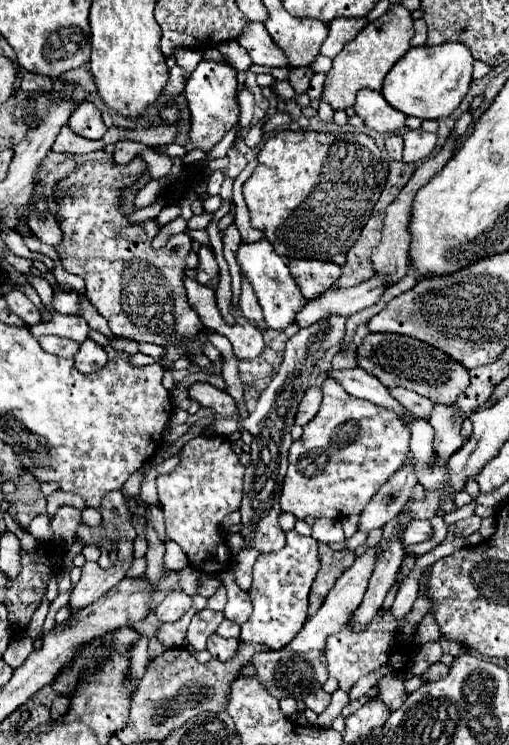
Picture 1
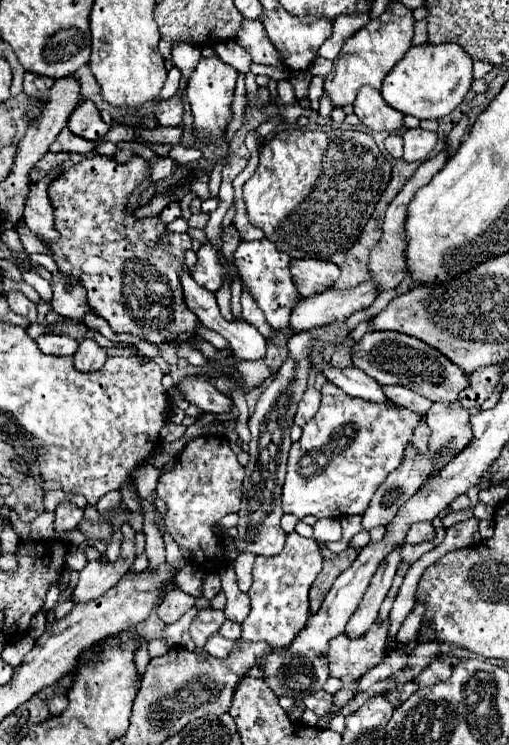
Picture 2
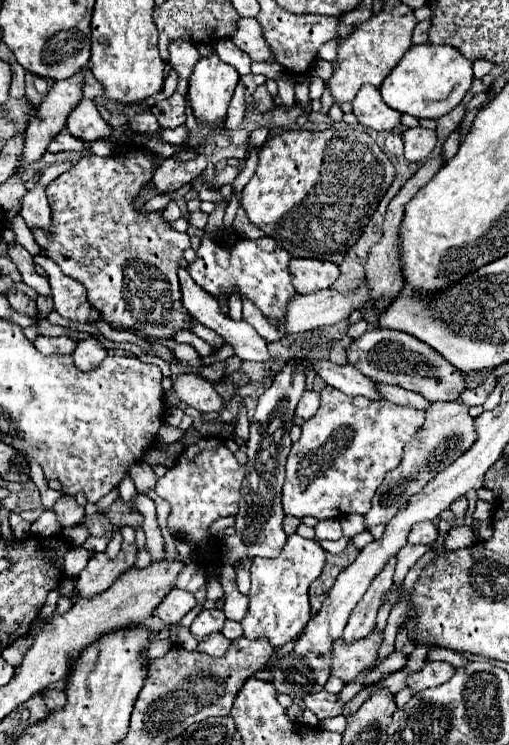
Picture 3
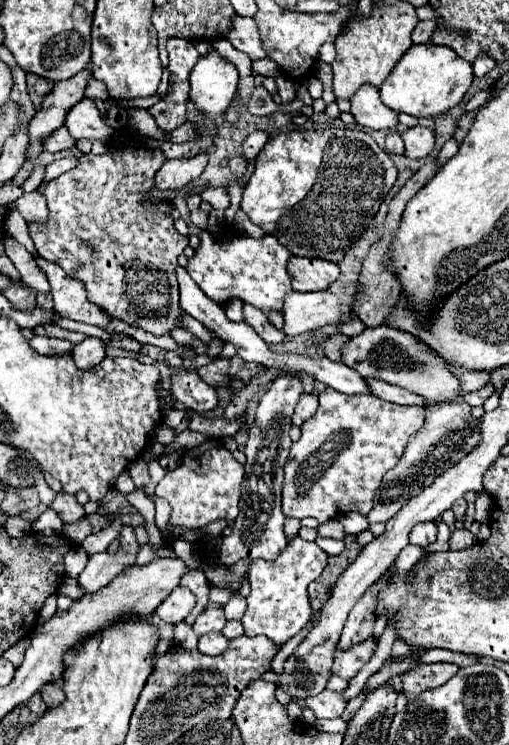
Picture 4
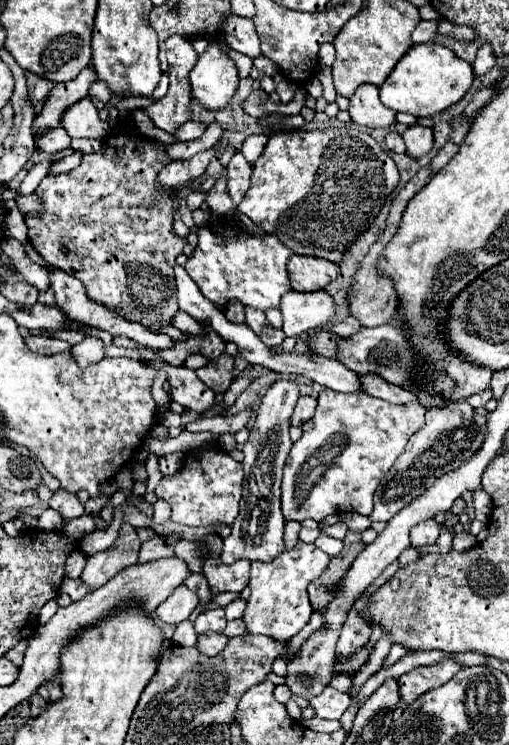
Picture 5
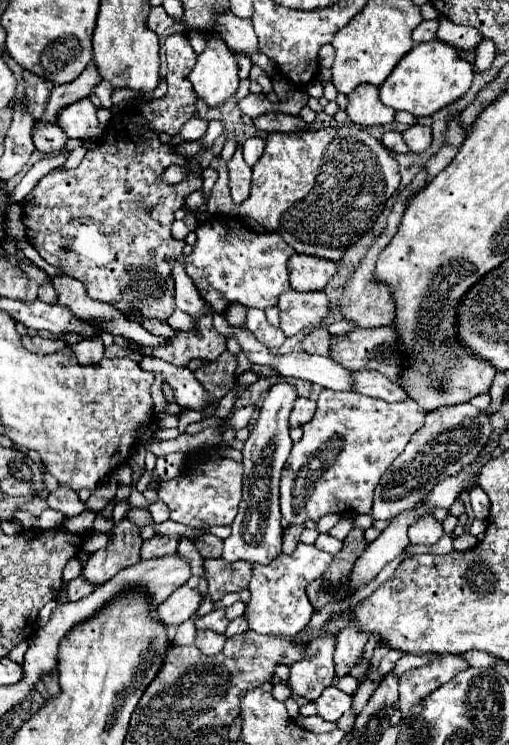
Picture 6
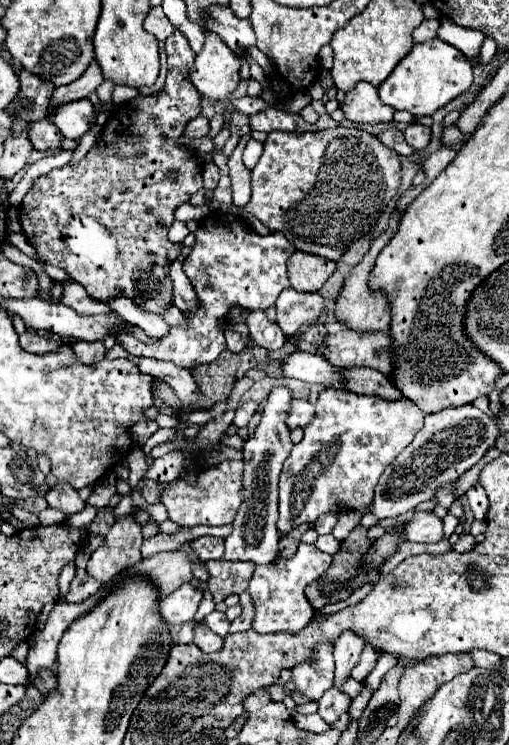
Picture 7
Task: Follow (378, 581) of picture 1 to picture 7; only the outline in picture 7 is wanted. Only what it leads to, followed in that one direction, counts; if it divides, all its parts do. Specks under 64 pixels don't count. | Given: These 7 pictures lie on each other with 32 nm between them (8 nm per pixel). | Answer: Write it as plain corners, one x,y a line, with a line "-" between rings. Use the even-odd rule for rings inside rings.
344,632
344,636
340,636
340,640
334,644
334,686
338,690
342,690
342,684
350,678
350,670
358,664
362,650
364,644
360,644
360,636
352,636
350,632

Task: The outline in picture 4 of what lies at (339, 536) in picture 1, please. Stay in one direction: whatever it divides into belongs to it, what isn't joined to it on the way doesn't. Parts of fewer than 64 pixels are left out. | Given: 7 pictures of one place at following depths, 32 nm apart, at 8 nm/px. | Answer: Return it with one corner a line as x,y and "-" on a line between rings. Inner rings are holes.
334,520
334,522
324,522
318,526
318,534
326,538
344,538
344,526

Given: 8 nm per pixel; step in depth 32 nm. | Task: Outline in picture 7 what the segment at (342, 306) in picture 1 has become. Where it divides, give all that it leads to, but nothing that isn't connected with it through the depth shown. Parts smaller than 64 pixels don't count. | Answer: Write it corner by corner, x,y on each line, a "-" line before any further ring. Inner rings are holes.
286,288
276,300
276,324
284,336
294,336
302,326
318,322
324,312
324,300
318,292
298,292

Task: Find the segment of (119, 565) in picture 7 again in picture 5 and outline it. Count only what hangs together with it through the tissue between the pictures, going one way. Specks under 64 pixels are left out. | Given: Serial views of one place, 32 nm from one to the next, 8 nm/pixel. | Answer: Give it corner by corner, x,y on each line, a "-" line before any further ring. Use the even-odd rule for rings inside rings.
122,522
118,530
118,538
110,546
110,550
96,552
88,556
86,568
82,572
82,582
88,588
100,588
104,586
112,576
116,576
122,568
132,566
138,562
138,550
140,550
140,538
136,534
136,528

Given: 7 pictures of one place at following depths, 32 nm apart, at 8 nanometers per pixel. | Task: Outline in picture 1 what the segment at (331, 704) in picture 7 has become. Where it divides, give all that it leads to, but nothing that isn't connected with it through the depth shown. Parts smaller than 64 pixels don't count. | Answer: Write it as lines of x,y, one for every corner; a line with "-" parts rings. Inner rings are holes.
324,690
314,692
314,694
310,694
310,696
304,698
304,704
306,704
306,708
310,708
310,710
314,710
314,712
320,714
320,712
324,712
326,706
330,704
330,694
326,694

